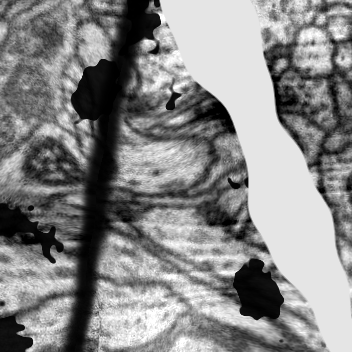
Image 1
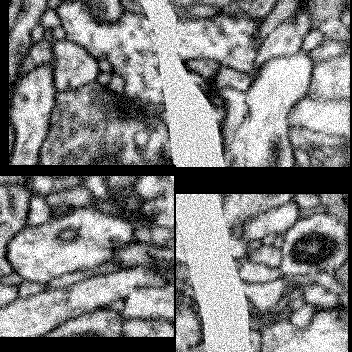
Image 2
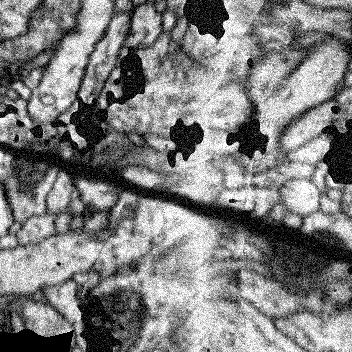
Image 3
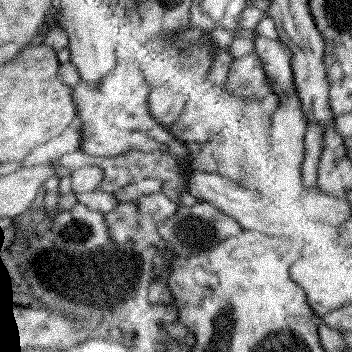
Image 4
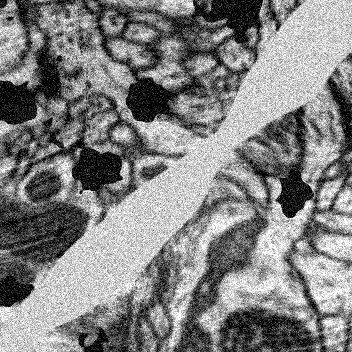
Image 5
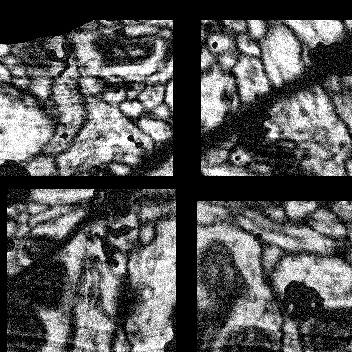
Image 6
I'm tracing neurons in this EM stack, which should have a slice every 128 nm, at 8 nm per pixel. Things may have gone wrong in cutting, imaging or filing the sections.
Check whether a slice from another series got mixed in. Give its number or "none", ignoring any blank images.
none

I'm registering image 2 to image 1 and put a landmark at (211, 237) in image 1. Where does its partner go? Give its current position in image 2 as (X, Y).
(76, 241)

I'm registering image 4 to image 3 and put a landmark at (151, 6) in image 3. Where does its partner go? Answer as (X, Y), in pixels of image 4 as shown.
(243, 56)

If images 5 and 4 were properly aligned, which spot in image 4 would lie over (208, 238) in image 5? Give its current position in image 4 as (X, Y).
(222, 266)

